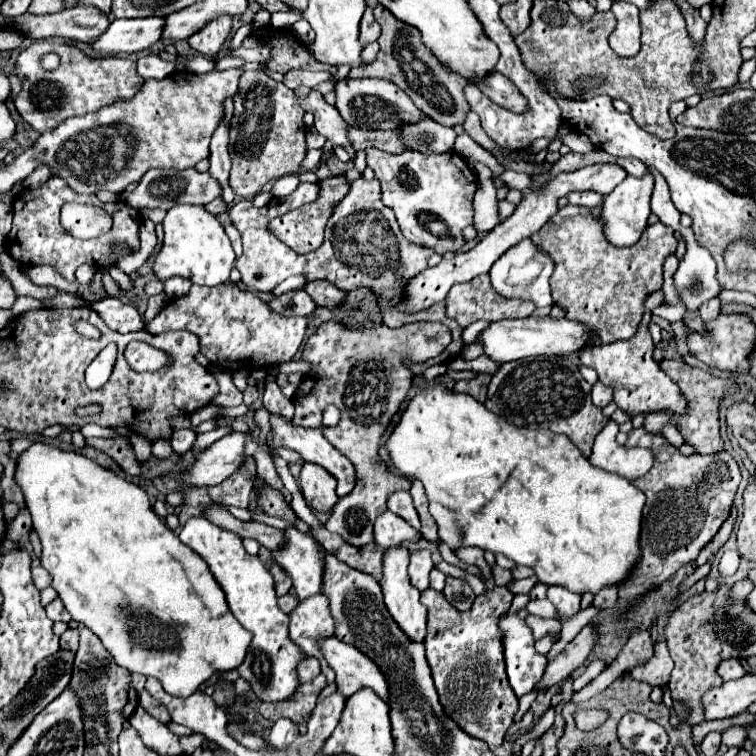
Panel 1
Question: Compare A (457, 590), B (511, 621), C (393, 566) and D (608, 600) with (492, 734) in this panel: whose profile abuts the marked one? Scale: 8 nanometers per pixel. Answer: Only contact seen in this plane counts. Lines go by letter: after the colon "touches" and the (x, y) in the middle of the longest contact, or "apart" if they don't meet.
A: touches (454, 606)
B: touches (502, 648)
C: touches (427, 615)
D: apart

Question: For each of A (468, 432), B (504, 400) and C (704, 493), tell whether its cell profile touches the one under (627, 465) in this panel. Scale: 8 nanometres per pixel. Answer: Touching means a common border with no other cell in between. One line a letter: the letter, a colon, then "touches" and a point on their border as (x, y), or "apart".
A: touches (609, 470)
B: touches (596, 437)
C: touches (653, 458)

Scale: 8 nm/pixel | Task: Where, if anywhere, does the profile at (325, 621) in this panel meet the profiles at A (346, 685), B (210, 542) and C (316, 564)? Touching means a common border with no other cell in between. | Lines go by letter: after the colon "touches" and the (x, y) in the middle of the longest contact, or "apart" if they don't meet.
A: touches (325, 658)
B: touches (292, 639)
C: touches (311, 596)

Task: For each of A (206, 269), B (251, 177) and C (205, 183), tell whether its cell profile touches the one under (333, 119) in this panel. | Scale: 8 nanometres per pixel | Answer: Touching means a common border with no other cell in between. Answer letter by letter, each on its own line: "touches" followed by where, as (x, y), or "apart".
A: apart
B: touches (300, 105)
C: apart

